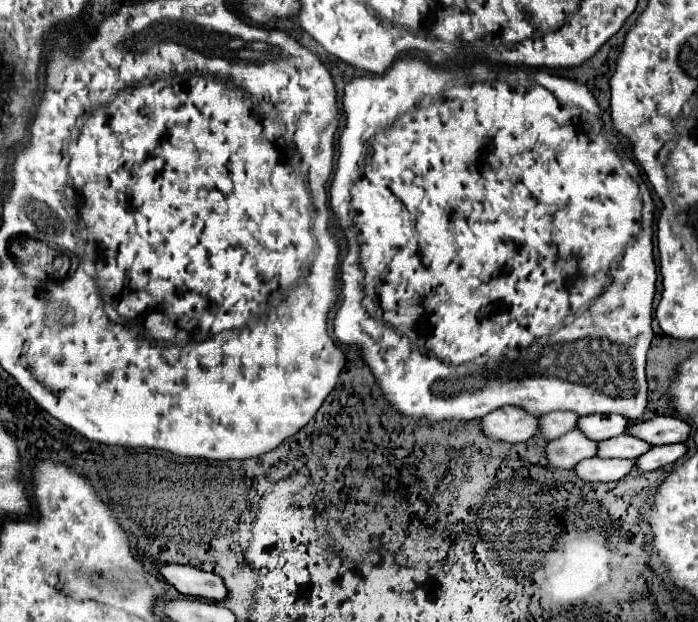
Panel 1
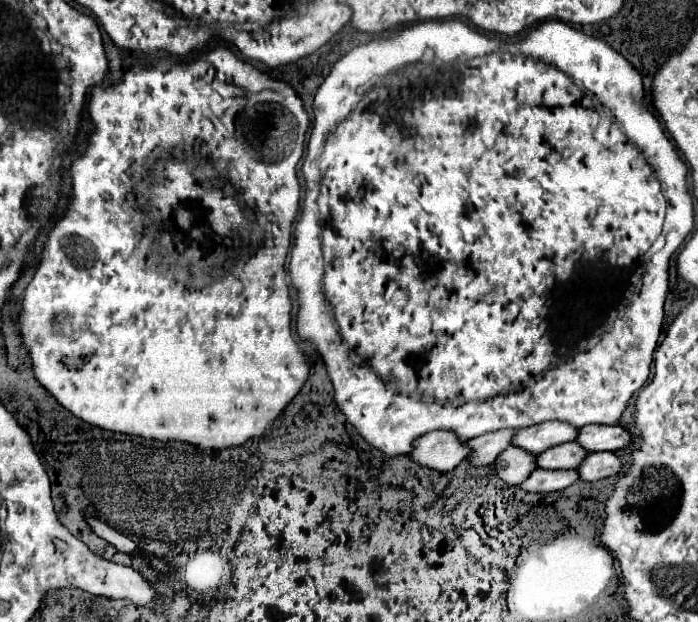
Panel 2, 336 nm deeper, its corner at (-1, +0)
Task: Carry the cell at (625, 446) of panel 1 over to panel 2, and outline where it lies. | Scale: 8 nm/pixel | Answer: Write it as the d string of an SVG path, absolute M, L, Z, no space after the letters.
M567 442L567 444L559 444L559 446L549 448L543 454L539 454L539 466L545 470L579 468L579 464L587 458L587 454L589 452L585 452L585 448L581 448L581 444Z

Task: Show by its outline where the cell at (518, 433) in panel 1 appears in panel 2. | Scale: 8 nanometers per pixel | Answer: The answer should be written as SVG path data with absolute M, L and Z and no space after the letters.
M437 430L417 440L411 458L421 466L447 472L461 464L469 456L469 452L471 448L467 446L467 440L457 438L449 430Z

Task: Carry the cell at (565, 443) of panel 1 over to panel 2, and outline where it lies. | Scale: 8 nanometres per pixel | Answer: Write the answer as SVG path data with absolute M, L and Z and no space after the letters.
M509 446L495 462L497 474L507 484L521 484L529 478L529 474L537 468L537 456L533 452L527 452L517 446Z

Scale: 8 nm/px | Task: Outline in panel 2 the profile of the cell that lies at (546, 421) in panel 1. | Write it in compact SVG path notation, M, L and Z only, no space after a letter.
M501 430L501 432L489 432L483 436L477 436L469 442L469 446L473 448L471 452L471 462L485 466L485 464L493 464L497 460L497 456L511 446L513 436L517 434L517 430Z

